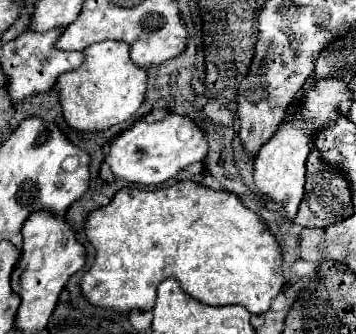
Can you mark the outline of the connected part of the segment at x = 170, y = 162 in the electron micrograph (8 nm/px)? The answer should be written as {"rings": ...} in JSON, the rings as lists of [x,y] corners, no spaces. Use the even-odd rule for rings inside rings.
{"rings":[[[171,113],[155,123],[147,123],[145,119],[137,121],[109,145],[105,161],[111,165],[115,177],[121,177],[129,183],[151,187],[173,179],[187,165],[203,161],[207,151],[209,151],[207,133],[193,119]]]}

